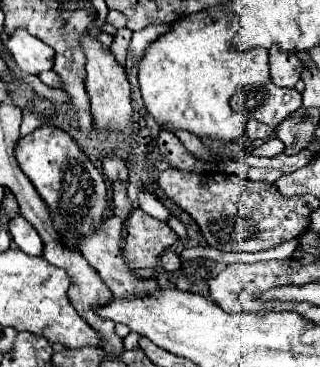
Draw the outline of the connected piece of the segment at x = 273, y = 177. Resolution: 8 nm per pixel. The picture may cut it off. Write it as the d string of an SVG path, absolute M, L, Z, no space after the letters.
M249 169L247 179L251 181L263 181L263 183L275 183L283 173L279 169Z

